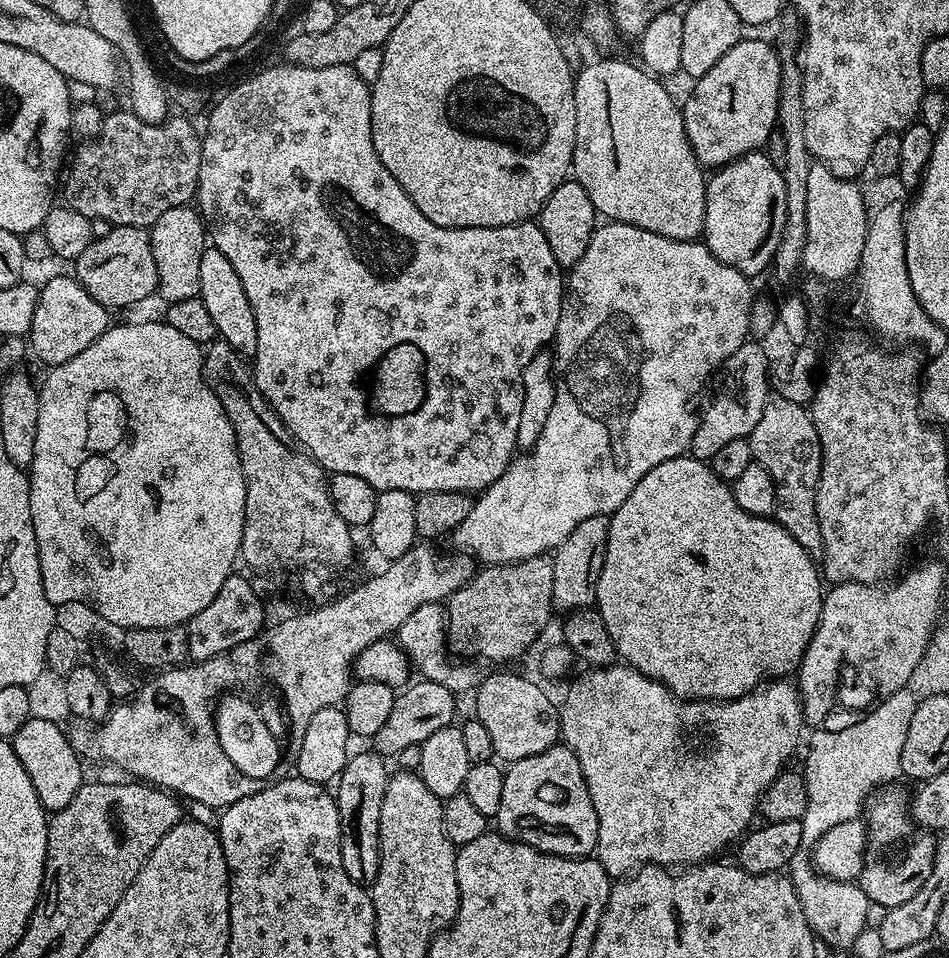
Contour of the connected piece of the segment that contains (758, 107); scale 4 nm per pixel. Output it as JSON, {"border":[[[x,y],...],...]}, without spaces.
{"border":[[[742,38],[732,47],[726,54],[722,54],[722,58],[718,58],[718,62],[705,76],[699,77],[695,81],[696,84],[692,88],[692,93],[688,96],[688,101],[683,101],[682,111],[684,114],[684,138],[688,141],[689,149],[697,164],[708,170],[723,168],[729,164],[731,160],[737,160],[739,156],[745,156],[748,152],[754,152],[763,149],[768,142],[768,136],[777,127],[776,114],[778,112],[778,98],[780,97],[780,65],[781,57],[776,57],[776,52],[764,40],[748,40]]]}

